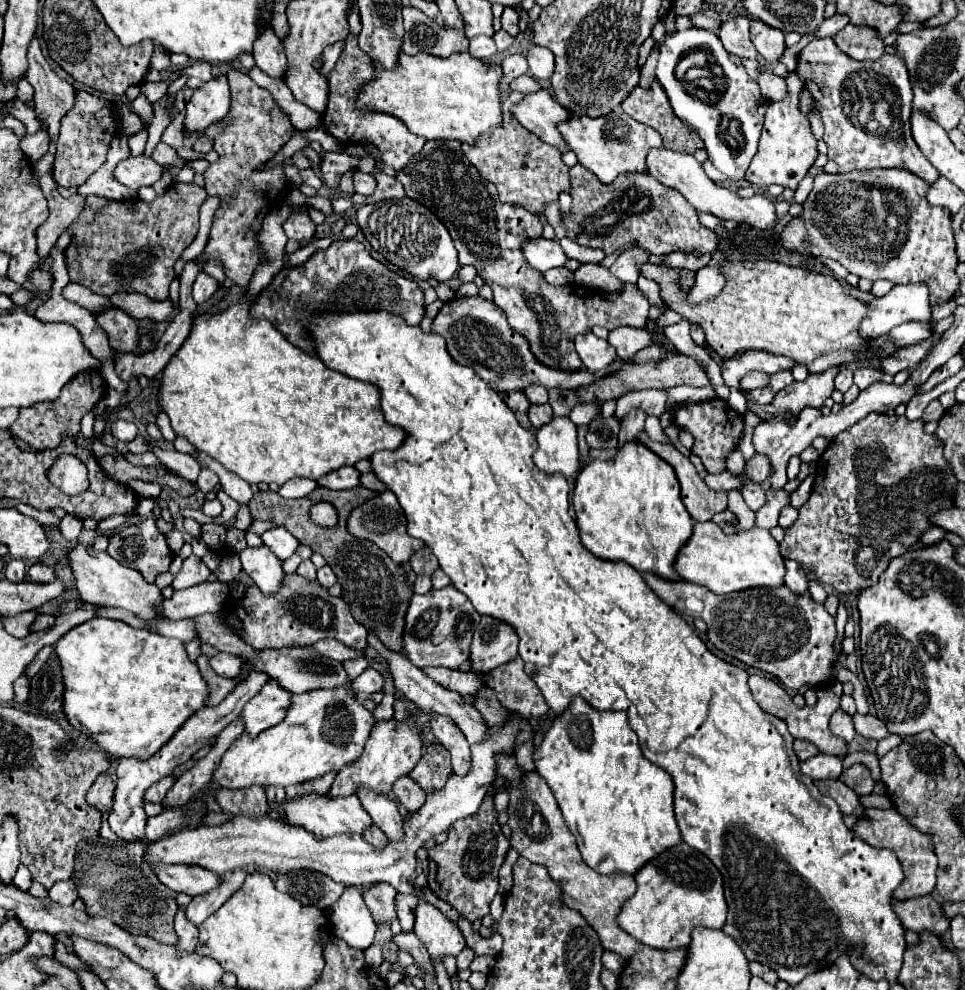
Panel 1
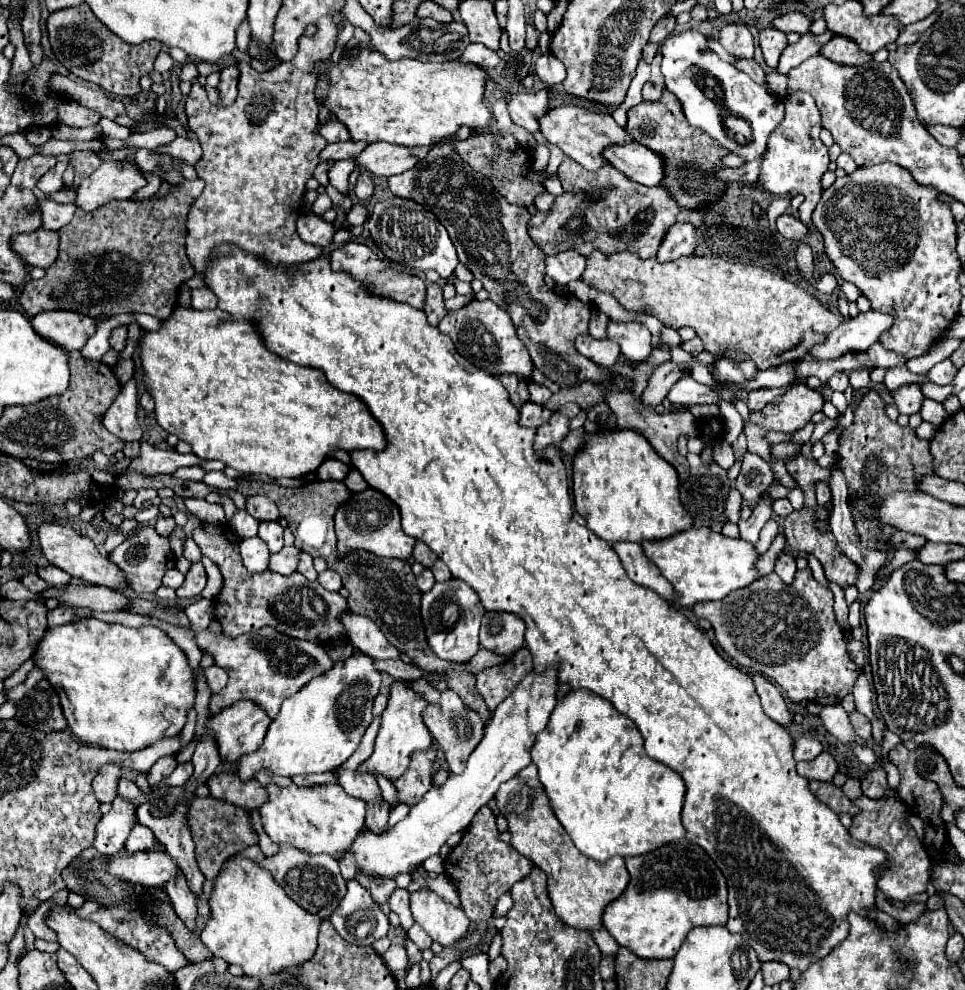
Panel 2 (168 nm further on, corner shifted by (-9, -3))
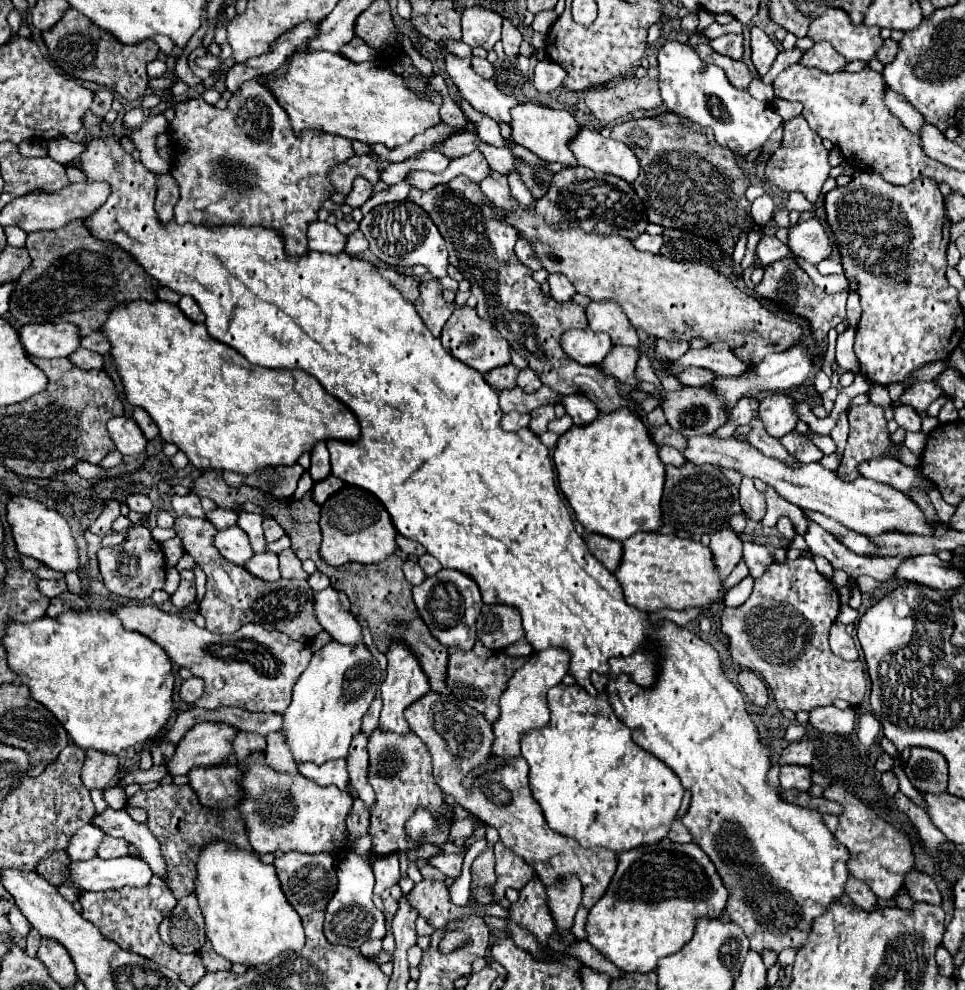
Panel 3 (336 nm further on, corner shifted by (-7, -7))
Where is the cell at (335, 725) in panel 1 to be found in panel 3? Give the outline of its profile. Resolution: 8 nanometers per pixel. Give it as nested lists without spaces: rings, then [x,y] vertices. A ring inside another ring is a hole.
[[[332,640],[318,654],[314,654],[310,666],[300,674],[298,682],[294,684],[292,702],[282,716],[284,718],[282,734],[294,756],[294,762],[296,764],[304,764],[304,762],[324,764],[328,760],[348,758],[352,738],[360,732],[362,716],[366,714],[368,706],[372,704],[372,700],[376,696],[378,680],[382,682],[382,670],[378,670],[378,662],[366,646],[344,646],[344,644],[338,644],[336,640]]]

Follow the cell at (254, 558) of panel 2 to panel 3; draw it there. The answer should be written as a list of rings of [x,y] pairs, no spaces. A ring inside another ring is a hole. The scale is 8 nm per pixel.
[[[226,528],[226,530],[218,530],[216,534],[216,548],[220,550],[220,554],[238,564],[244,566],[252,556],[252,546],[248,544],[248,536],[244,536],[244,532],[240,532],[240,528]]]

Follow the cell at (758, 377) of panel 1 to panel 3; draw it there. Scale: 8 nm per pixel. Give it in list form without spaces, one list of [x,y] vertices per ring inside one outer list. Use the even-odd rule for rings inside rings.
[[[688,368],[682,374],[678,374],[678,380],[684,382],[684,386],[702,386],[702,384],[712,384],[716,376],[708,374],[708,370],[702,368]]]

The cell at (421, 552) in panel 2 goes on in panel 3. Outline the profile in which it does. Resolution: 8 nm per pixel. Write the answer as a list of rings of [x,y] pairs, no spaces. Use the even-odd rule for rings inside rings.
[[[398,536],[396,538],[396,542],[400,544],[400,550],[404,552],[404,554],[408,554],[408,556],[424,556],[426,554],[426,550],[418,544],[418,542],[414,542],[414,540],[408,540],[408,538],[404,538],[404,536]]]

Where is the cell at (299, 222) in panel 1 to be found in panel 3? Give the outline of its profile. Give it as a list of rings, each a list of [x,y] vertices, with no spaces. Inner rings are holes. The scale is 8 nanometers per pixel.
[[[314,220],[308,224],[308,248],[316,252],[328,252],[328,254],[340,254],[346,246],[346,236],[338,232],[336,226],[328,222]]]

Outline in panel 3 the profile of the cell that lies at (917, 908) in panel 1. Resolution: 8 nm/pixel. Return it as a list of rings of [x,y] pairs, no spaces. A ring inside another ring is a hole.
[[[850,878],[846,882],[846,896],[850,896],[864,910],[876,910],[878,908],[878,896],[862,880]]]

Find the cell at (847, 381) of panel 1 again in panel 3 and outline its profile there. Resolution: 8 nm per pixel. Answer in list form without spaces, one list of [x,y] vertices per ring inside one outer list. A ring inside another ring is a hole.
[[[820,370],[820,372],[816,372],[816,376],[814,376],[814,388],[816,388],[816,392],[818,392],[818,394],[824,394],[824,392],[828,392],[828,390],[830,390],[830,386],[832,386],[830,376],[828,376],[828,374],[824,374],[822,370]]]

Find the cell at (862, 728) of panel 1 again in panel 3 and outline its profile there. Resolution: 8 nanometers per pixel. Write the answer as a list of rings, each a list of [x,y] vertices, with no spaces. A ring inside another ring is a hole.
[[[820,706],[810,712],[810,724],[828,734],[848,736],[856,730],[858,716],[852,708],[840,710],[836,706]]]

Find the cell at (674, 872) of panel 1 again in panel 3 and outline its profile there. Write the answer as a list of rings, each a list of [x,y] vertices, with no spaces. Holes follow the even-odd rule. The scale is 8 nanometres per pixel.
[[[666,838],[658,844],[634,848],[618,856],[618,870],[608,886],[608,892],[590,908],[586,920],[588,942],[624,972],[652,972],[656,970],[660,958],[678,952],[694,936],[696,920],[722,918],[726,900],[728,892],[702,848],[694,842],[680,844]]]

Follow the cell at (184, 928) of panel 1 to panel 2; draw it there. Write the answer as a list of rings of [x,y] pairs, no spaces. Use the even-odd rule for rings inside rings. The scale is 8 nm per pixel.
[[[178,874],[172,882],[168,882],[166,886],[166,892],[172,900],[172,906],[178,914],[178,918],[186,924],[186,928],[190,928],[190,932],[196,932],[196,918],[198,918],[198,912],[196,912],[196,898],[194,894],[188,890],[186,886],[186,878],[182,874]]]

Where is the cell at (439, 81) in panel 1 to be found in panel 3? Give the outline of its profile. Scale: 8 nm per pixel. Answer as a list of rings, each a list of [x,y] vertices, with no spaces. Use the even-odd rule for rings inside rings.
[[[324,50],[298,52],[284,76],[270,76],[266,82],[288,112],[296,132],[314,128],[348,140],[360,140],[364,144],[382,142],[392,150],[410,142],[426,128],[442,122],[442,96],[434,90],[434,86],[428,84],[426,92],[418,96],[408,88],[402,76],[382,62],[358,64]]]

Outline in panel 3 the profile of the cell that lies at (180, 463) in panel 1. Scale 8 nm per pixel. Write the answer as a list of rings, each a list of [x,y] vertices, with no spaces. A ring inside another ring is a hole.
[[[114,416],[108,420],[108,432],[116,444],[116,450],[120,450],[124,456],[140,454],[148,444],[140,426],[130,416]]]

